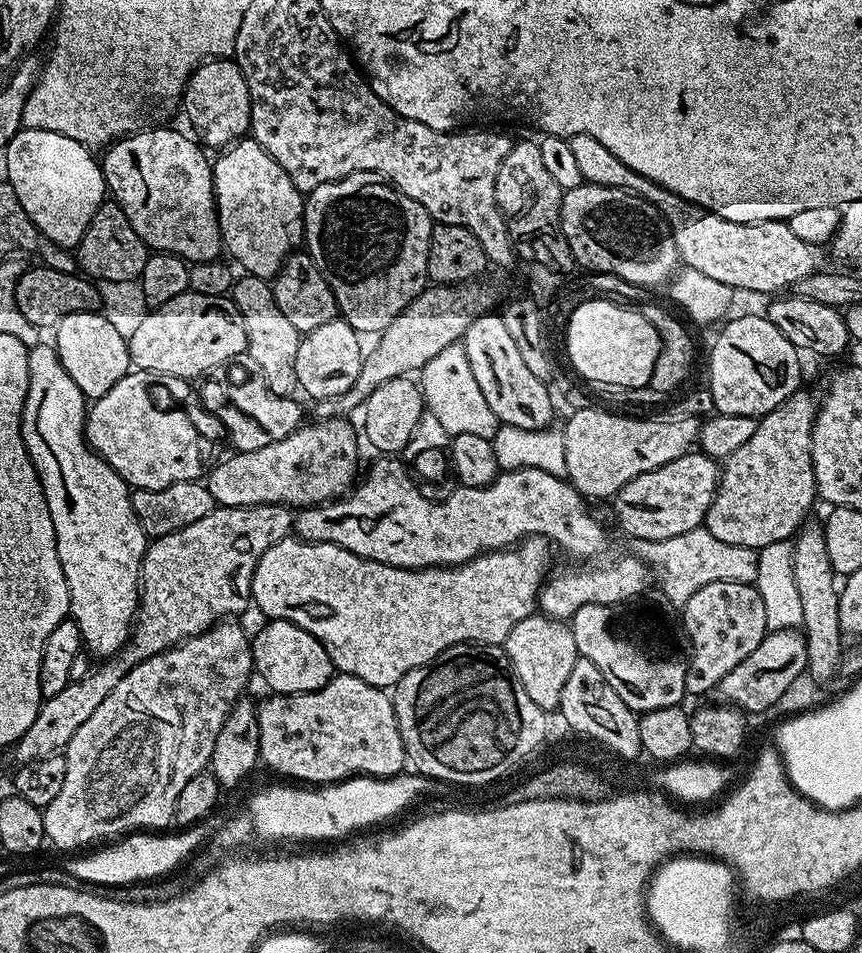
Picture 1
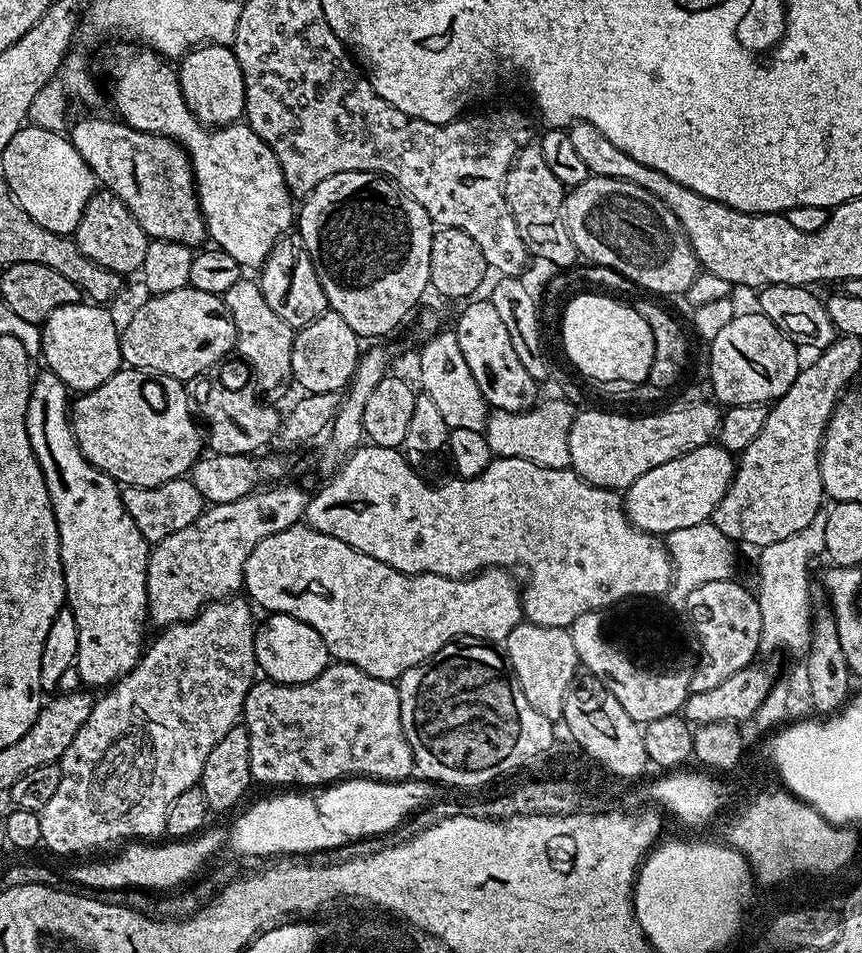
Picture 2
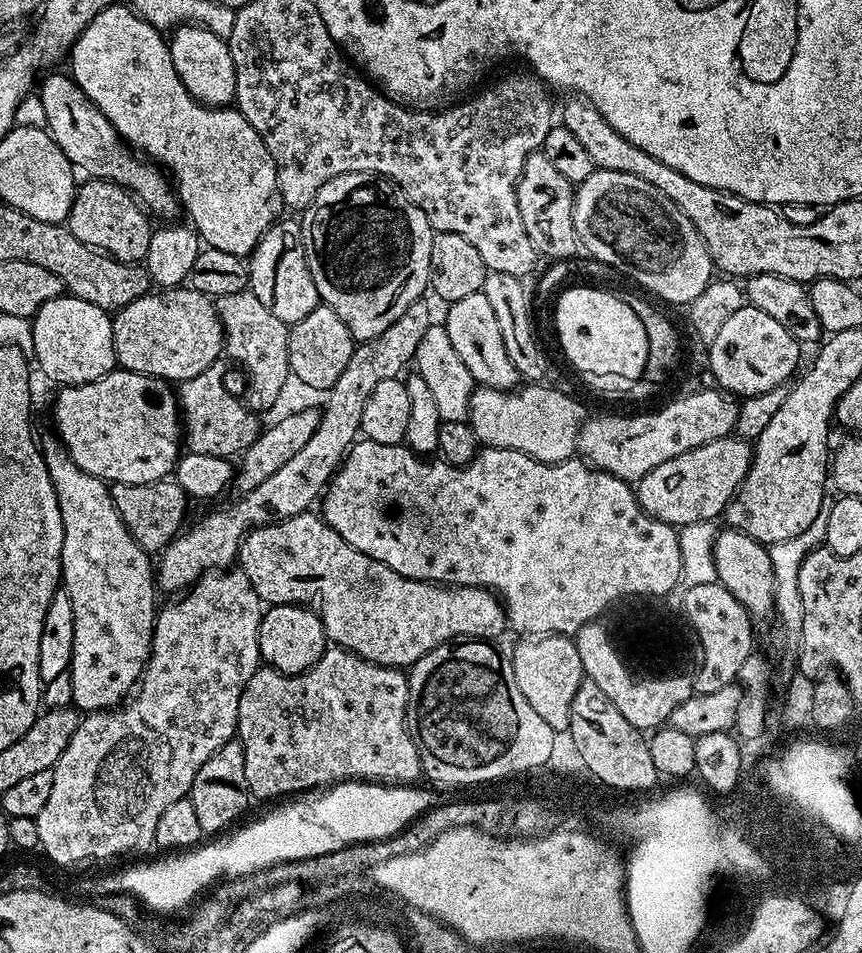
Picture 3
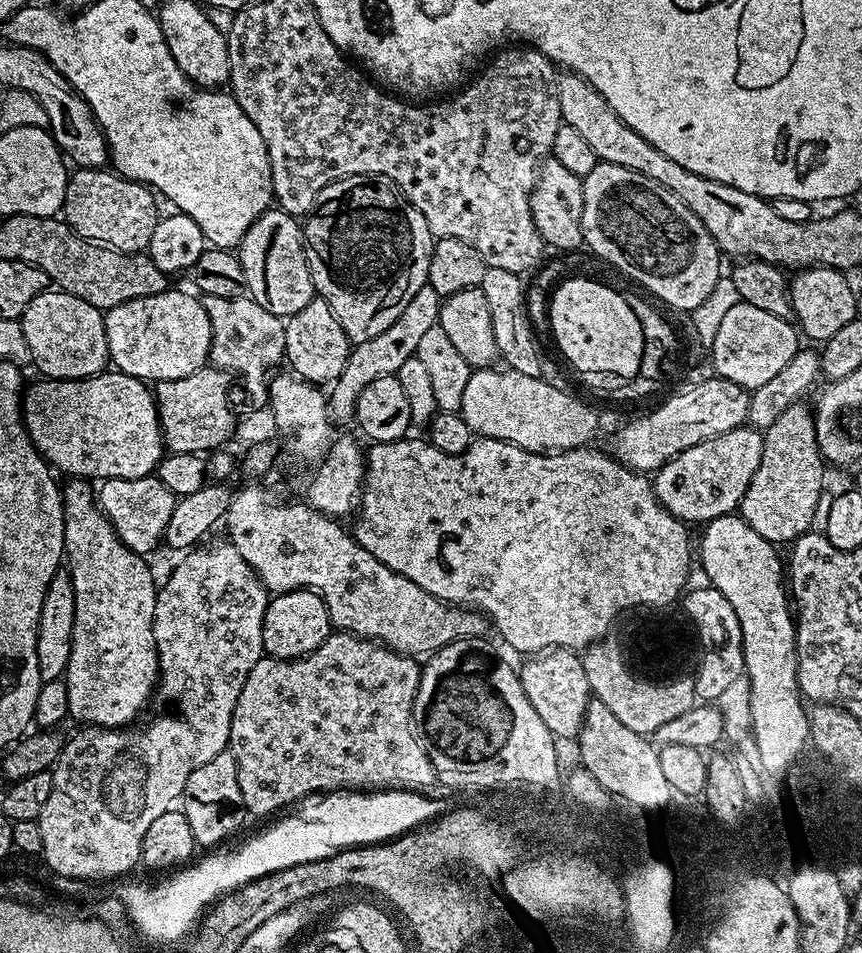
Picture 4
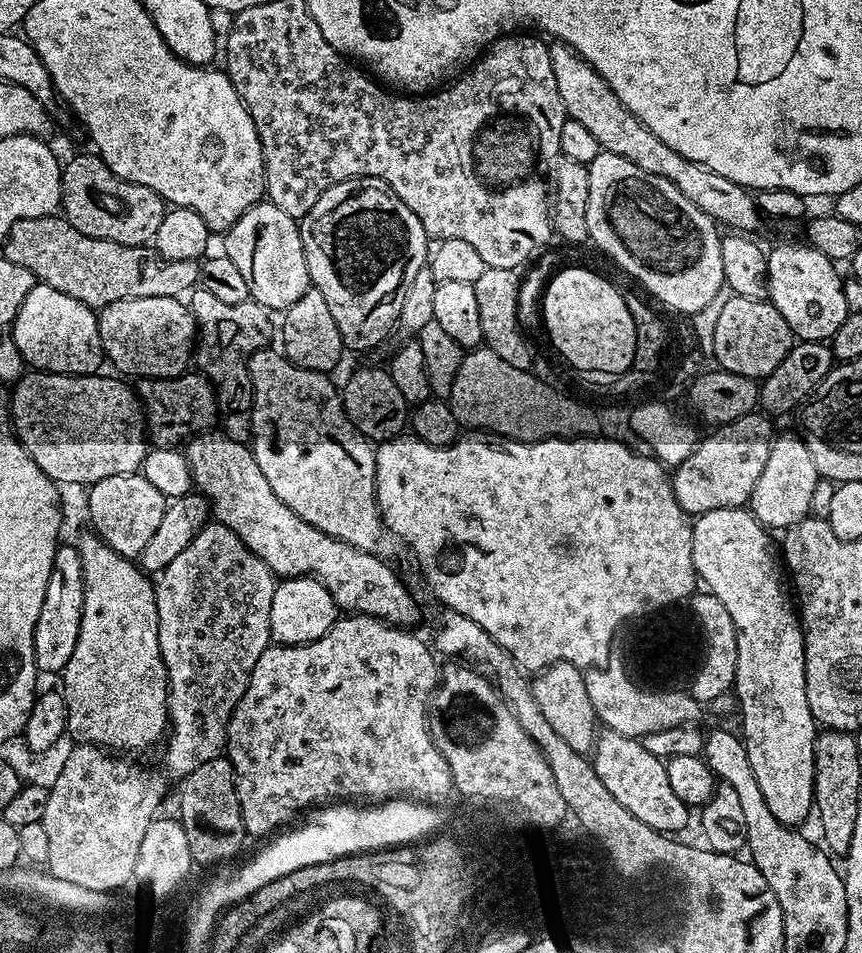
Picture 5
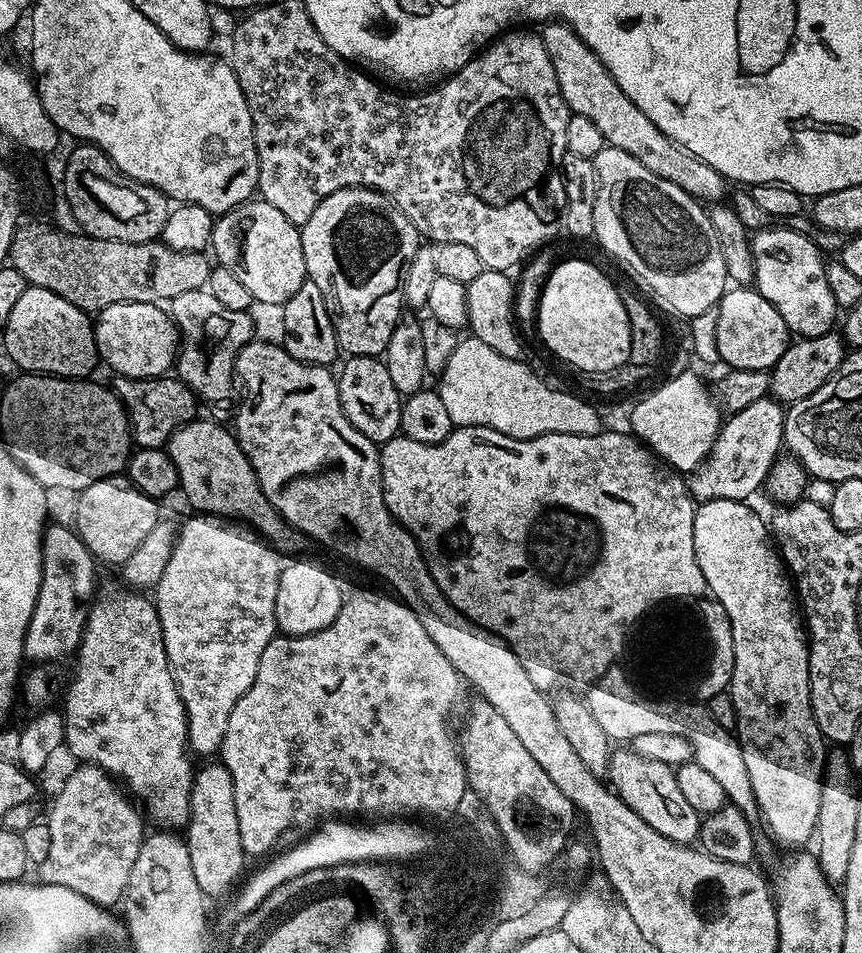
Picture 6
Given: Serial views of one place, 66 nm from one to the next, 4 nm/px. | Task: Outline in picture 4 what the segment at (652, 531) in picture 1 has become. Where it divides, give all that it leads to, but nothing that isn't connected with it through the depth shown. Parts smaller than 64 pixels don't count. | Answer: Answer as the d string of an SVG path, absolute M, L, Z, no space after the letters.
M743 426L682 450L654 472L658 502L688 526L703 526L709 520L735 513L750 478L754 478L754 470L758 470L758 462L762 462L763 445L763 431Z

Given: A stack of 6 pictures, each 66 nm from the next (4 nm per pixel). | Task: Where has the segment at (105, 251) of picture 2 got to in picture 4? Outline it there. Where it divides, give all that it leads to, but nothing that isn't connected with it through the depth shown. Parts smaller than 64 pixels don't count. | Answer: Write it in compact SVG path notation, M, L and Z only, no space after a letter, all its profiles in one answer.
M76 168L68 177L62 219L83 240L119 252L144 252L158 219L153 189L104 168Z

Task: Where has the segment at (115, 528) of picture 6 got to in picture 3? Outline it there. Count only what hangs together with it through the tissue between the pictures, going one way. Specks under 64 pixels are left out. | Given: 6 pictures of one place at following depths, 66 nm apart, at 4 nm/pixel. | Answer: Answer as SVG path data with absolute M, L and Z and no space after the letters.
M175 478L155 480L149 484L114 484L110 491L122 522L126 522L126 530L130 530L134 542L138 542L138 546L142 546L146 553L163 552L185 527L190 497L182 490L182 486L178 486Z

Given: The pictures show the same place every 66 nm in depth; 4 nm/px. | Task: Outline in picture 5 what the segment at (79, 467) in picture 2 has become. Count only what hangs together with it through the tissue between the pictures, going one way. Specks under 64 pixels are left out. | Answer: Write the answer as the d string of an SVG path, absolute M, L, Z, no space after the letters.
M87 535L78 541L84 579L82 626L78 630L78 646L74 646L74 654L70 654L70 662L66 662L62 673L62 691L68 711L67 735L76 742L109 750L159 745L169 731L170 721L168 671L158 642L158 606L153 581L149 573L137 567L129 557L110 550L99 536Z

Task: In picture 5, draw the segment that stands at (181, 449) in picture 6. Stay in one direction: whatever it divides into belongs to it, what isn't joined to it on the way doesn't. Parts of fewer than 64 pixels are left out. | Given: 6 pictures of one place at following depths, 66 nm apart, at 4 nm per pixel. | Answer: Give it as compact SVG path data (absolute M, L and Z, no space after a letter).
M205 430L192 437L186 444L186 455L190 462L190 474L195 491L205 496L210 502L210 512L219 523L225 524L277 577L315 576L323 582L326 590L334 598L337 609L348 614L373 616L387 624L412 626L416 620L416 600L408 593L408 588L396 577L393 566L387 560L381 560L374 554L366 554L366 550L358 550L298 518L274 490L270 490L270 482L258 470L258 462L254 458L251 447L232 436L223 436L217 430Z

